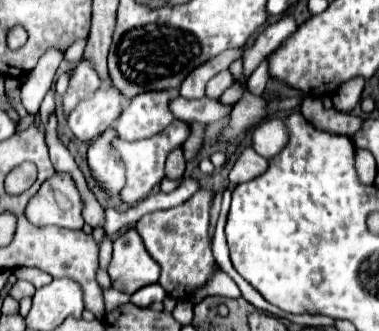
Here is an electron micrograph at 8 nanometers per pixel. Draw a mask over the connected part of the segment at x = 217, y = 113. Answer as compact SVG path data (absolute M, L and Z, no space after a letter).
M178 96L170 102L170 110L178 120L184 122L202 122L202 124L214 124L226 118L232 112L234 104L222 104L214 98L200 98L200 100L186 100Z

